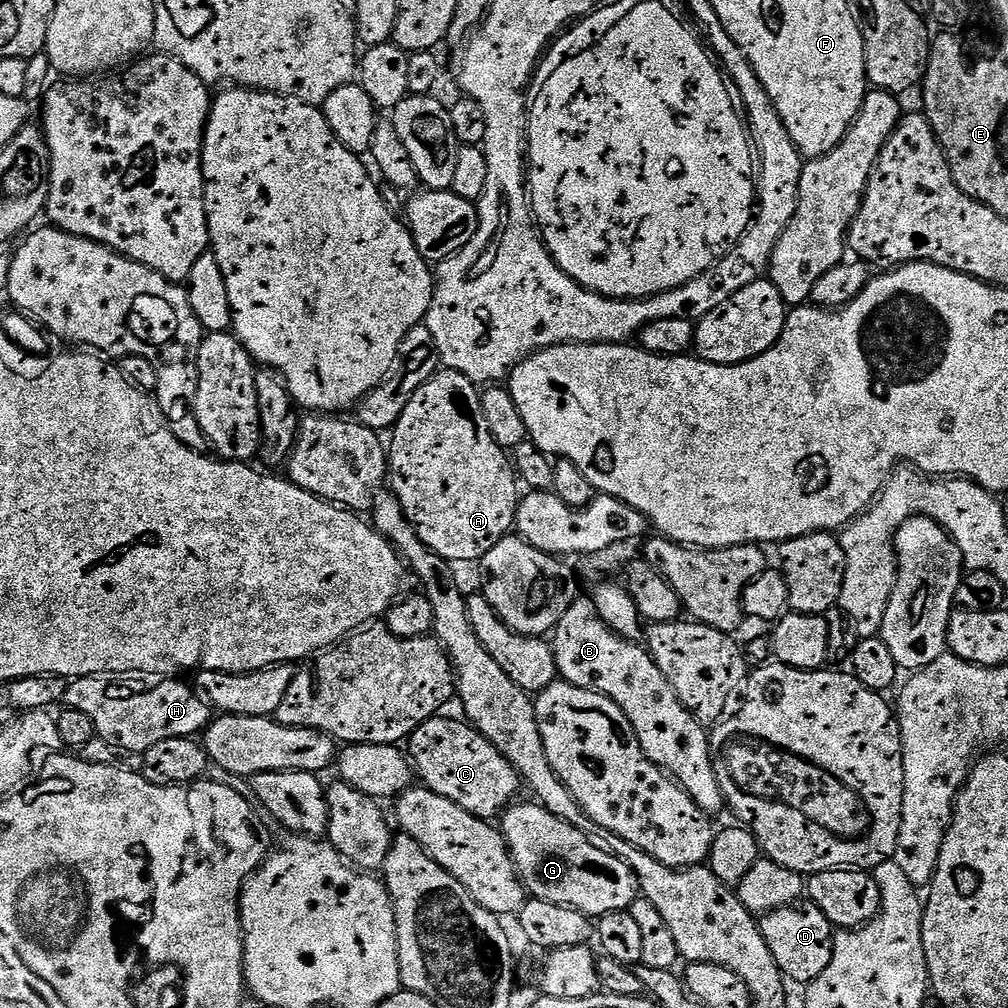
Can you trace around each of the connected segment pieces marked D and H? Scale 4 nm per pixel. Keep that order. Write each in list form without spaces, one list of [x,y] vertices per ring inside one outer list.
[[[793,906],[779,908],[773,912],[763,913],[759,917],[760,933],[766,938],[766,946],[770,946],[770,954],[774,954],[774,962],[778,962],[781,972],[789,981],[792,980],[799,986],[806,986],[826,966],[830,966],[832,957],[832,937],[834,926],[815,906],[808,906],[803,912],[803,907]]]
[[[78,676],[69,683],[64,691],[63,703],[74,710],[82,710],[82,714],[90,717],[90,722],[94,722],[94,730],[97,737],[105,740],[109,746],[119,750],[121,753],[139,752],[143,754],[150,750],[150,746],[158,746],[158,742],[166,742],[166,738],[189,738],[203,733],[204,729],[212,723],[214,719],[214,709],[203,695],[191,683],[183,684],[180,678],[164,678],[159,681],[157,688],[152,688],[149,692],[136,692],[133,696],[123,696],[116,689],[116,684],[112,678],[104,676]]]

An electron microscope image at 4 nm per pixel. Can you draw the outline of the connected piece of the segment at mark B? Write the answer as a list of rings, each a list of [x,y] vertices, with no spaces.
[[[590,598],[574,600],[551,633],[550,643],[557,662],[558,676],[563,683],[573,684],[582,690],[590,690],[610,698],[610,702],[614,702],[614,706],[618,706],[618,710],[626,714],[630,726],[634,726],[638,746],[642,746],[650,762],[664,769],[681,788],[686,790],[686,794],[690,794],[690,798],[694,798],[694,802],[703,812],[717,814],[716,812],[725,811],[724,795],[718,786],[718,778],[714,774],[712,765],[709,733],[705,725],[699,724],[690,714],[690,710],[682,706],[678,694],[674,694],[674,686],[666,682],[666,674],[658,670],[647,647],[624,640],[613,628],[609,628],[608,623],[600,616],[596,603]]]

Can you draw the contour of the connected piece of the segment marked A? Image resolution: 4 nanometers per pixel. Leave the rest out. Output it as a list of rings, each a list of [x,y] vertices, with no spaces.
[[[449,368],[435,372],[414,394],[414,398],[410,398],[410,402],[406,402],[406,410],[402,410],[395,428],[391,429],[392,444],[390,440],[387,445],[391,495],[395,496],[397,502],[402,506],[402,510],[406,514],[406,518],[414,526],[418,538],[422,538],[422,542],[431,552],[438,554],[446,561],[454,559],[481,561],[483,556],[500,539],[513,531],[516,522],[516,507],[520,505],[522,499],[522,488],[518,483],[518,475],[513,461],[510,459],[509,453],[500,448],[498,442],[494,442],[494,438],[490,434],[490,426],[486,426],[486,414],[482,410],[482,402],[480,401],[481,395],[481,389],[473,384],[470,378],[466,378],[466,374],[458,374]]]

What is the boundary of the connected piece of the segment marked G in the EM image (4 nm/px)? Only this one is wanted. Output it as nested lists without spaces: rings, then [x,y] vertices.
[[[538,802],[520,803],[513,803],[503,813],[502,831],[529,897],[577,908],[589,918],[631,909],[640,896],[640,883],[624,860],[594,846],[574,826],[562,822],[562,818],[554,818]]]

